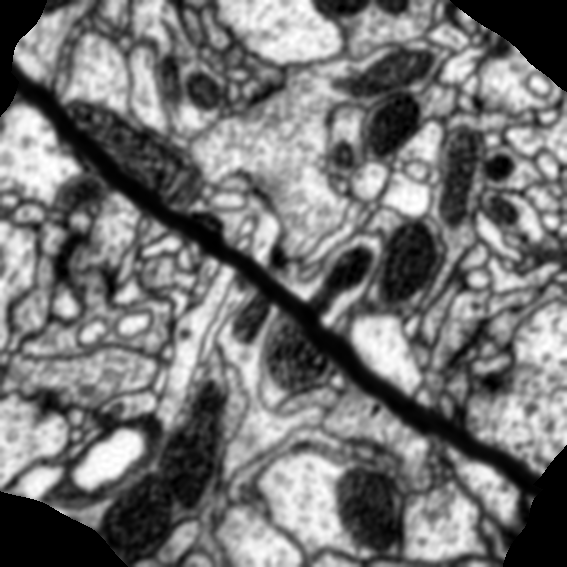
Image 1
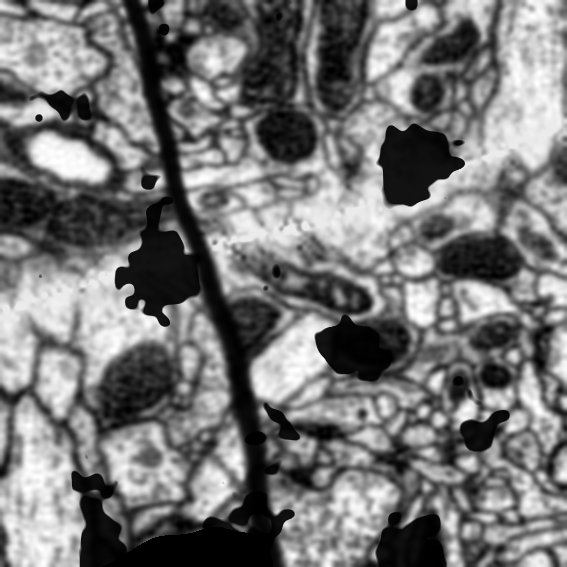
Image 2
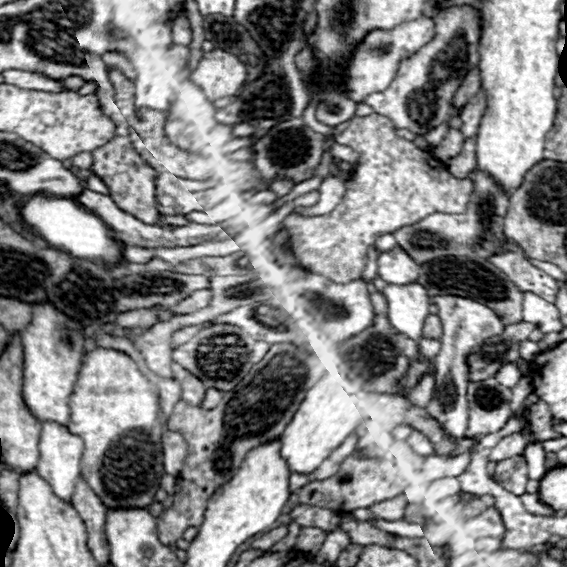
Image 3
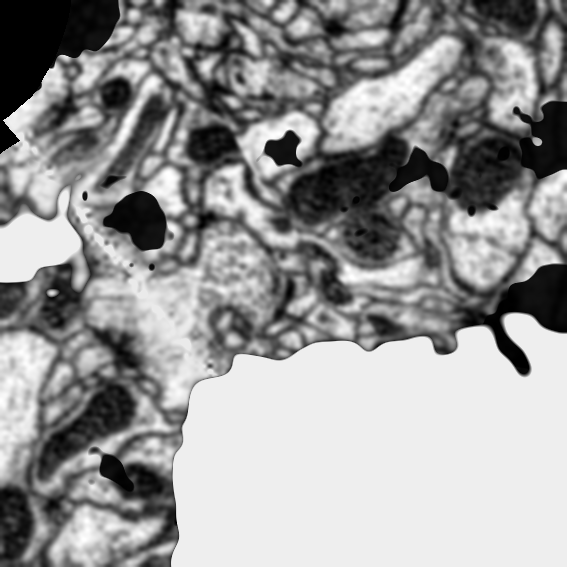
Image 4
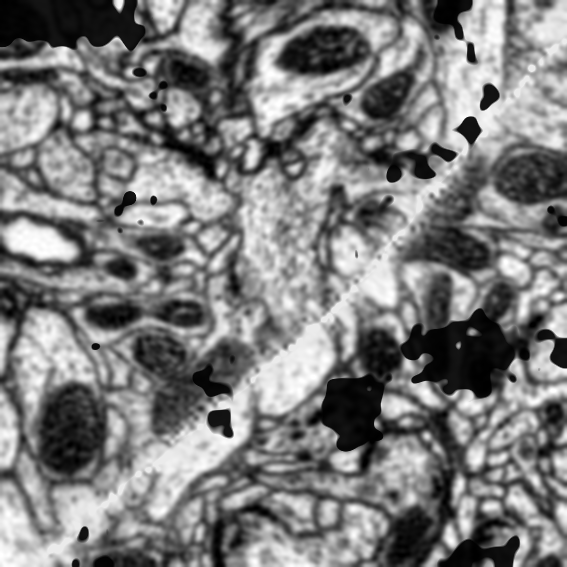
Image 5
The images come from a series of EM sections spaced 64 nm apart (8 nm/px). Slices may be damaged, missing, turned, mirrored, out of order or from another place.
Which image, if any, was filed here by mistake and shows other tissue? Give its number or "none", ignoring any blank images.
none

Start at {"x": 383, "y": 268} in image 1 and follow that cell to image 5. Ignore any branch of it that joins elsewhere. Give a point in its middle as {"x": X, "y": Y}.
{"x": 387, "y": 357}

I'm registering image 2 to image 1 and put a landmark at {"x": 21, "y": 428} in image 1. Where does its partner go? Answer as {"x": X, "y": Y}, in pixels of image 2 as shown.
{"x": 44, "y": 57}

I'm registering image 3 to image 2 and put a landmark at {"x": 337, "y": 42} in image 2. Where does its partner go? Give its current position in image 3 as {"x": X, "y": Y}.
{"x": 333, "y": 57}

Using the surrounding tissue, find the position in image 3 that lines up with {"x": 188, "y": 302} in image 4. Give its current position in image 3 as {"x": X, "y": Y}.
{"x": 364, "y": 203}

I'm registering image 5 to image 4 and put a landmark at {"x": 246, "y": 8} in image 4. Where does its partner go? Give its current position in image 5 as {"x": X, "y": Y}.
{"x": 365, "y": 496}

